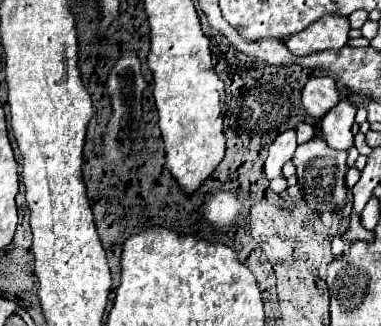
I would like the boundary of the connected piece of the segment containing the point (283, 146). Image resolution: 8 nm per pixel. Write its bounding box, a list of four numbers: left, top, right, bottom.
[265,129,297,179]

